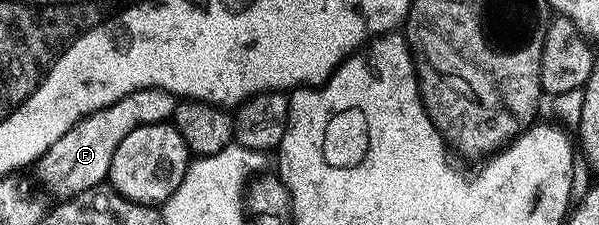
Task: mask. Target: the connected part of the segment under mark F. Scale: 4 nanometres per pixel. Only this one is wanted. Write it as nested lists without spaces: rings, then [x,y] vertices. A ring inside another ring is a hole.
[[[165,89],[134,91],[130,95],[118,99],[118,103],[110,103],[110,107],[94,111],[88,117],[83,117],[74,127],[70,127],[70,131],[66,131],[66,135],[62,135],[62,139],[58,139],[58,143],[54,143],[54,147],[50,147],[44,152],[44,156],[38,162],[39,168],[44,168],[45,175],[52,177],[54,188],[64,189],[68,185],[67,192],[69,194],[81,193],[87,189],[103,186],[110,171],[114,151],[118,151],[118,143],[122,143],[122,139],[126,139],[126,135],[130,135],[130,131],[134,131],[138,127],[167,122],[175,114],[177,104],[176,94],[167,93]]]

